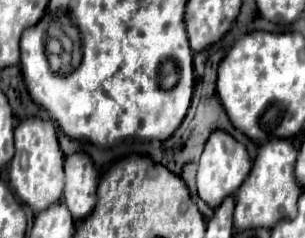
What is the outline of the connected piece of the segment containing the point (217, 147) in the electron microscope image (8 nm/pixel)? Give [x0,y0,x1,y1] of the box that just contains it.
[198,129,252,207]

